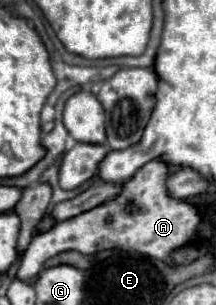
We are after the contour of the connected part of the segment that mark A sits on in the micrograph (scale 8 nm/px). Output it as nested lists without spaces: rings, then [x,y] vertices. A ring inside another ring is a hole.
[[[150,161],[138,169],[138,175],[124,183],[122,195],[118,195],[114,201],[94,207],[78,217],[56,223],[50,231],[36,235],[30,247],[22,253],[22,263],[18,267],[16,279],[34,285],[38,273],[44,269],[44,261],[64,251],[96,253],[104,249],[132,249],[142,255],[162,259],[168,265],[174,265],[170,253],[188,245],[194,239],[200,215],[194,205],[168,197],[166,177],[168,165],[162,161]]]

